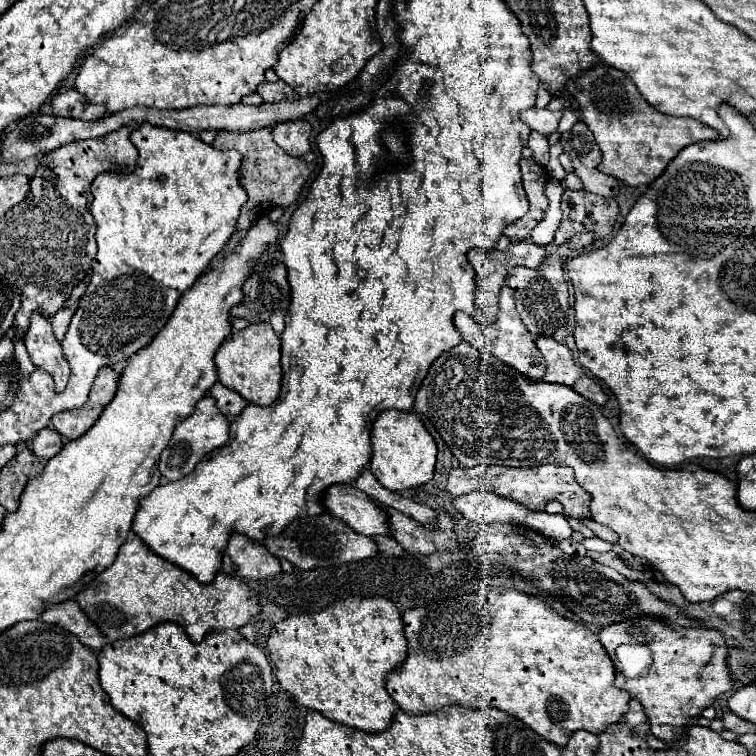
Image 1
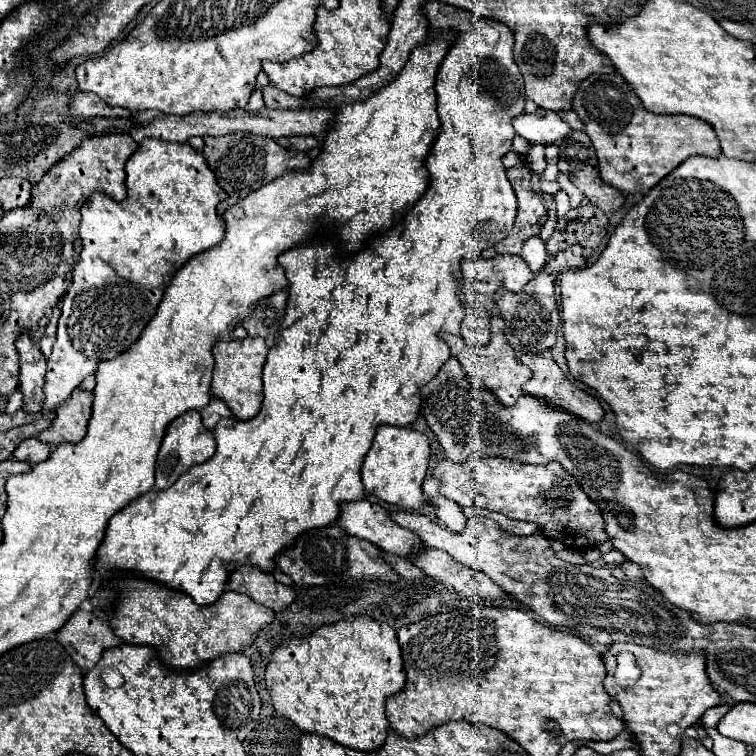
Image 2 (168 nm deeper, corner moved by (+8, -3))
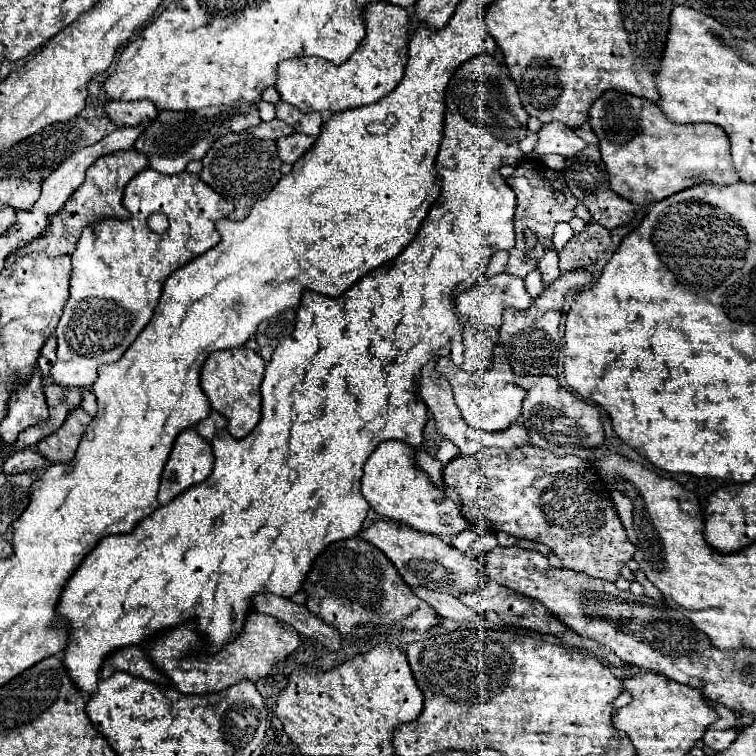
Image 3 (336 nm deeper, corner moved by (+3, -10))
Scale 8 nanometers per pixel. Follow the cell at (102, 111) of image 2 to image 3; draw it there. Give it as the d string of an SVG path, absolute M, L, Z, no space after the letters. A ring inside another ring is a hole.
M112 100L110 104L106 104L106 112L110 120L114 120L118 126L142 126L158 116L158 108L148 100L138 102Z

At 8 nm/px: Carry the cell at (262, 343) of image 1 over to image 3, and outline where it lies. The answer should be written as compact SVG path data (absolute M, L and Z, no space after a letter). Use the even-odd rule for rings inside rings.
M248 348L212 352L202 366L200 386L210 400L210 406L228 420L226 428L236 440L244 438L260 420L260 402L262 402L260 384L264 370L266 370L264 360Z

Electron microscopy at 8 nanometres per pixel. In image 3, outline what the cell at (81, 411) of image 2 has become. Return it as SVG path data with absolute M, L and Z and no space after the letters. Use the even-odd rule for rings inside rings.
M82 408L74 410L66 422L60 426L60 430L56 430L54 434L50 434L48 438L40 440L36 444L38 454L42 454L48 462L56 464L56 462L68 462L74 458L78 442L86 430L86 426L90 424L90 416L88 412L84 412Z

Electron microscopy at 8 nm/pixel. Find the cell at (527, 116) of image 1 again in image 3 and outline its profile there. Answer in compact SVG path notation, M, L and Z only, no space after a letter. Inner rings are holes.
M560 122L544 124L538 132L538 154L560 154L564 158L570 158L586 148L586 142L576 136L576 132Z

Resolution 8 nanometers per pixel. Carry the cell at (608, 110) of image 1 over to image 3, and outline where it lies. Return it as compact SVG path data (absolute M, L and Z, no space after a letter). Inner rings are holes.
M614 90L594 102L590 126L600 138L600 152L612 190L632 204L650 206L704 182L718 186L740 182L732 166L728 136L720 126L668 122L654 102Z

